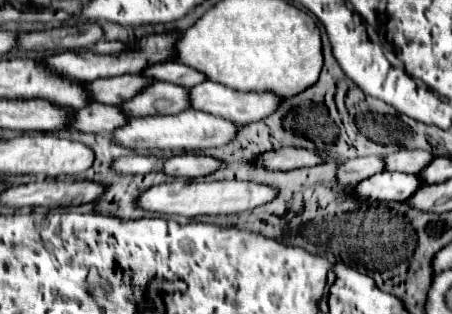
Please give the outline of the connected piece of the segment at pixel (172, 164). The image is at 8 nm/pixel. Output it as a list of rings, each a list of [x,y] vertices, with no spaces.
[[[196,153],[176,155],[168,159],[164,165],[164,173],[172,177],[184,177],[184,179],[208,177],[218,169],[220,169],[220,159],[214,159],[208,155],[196,155]]]

